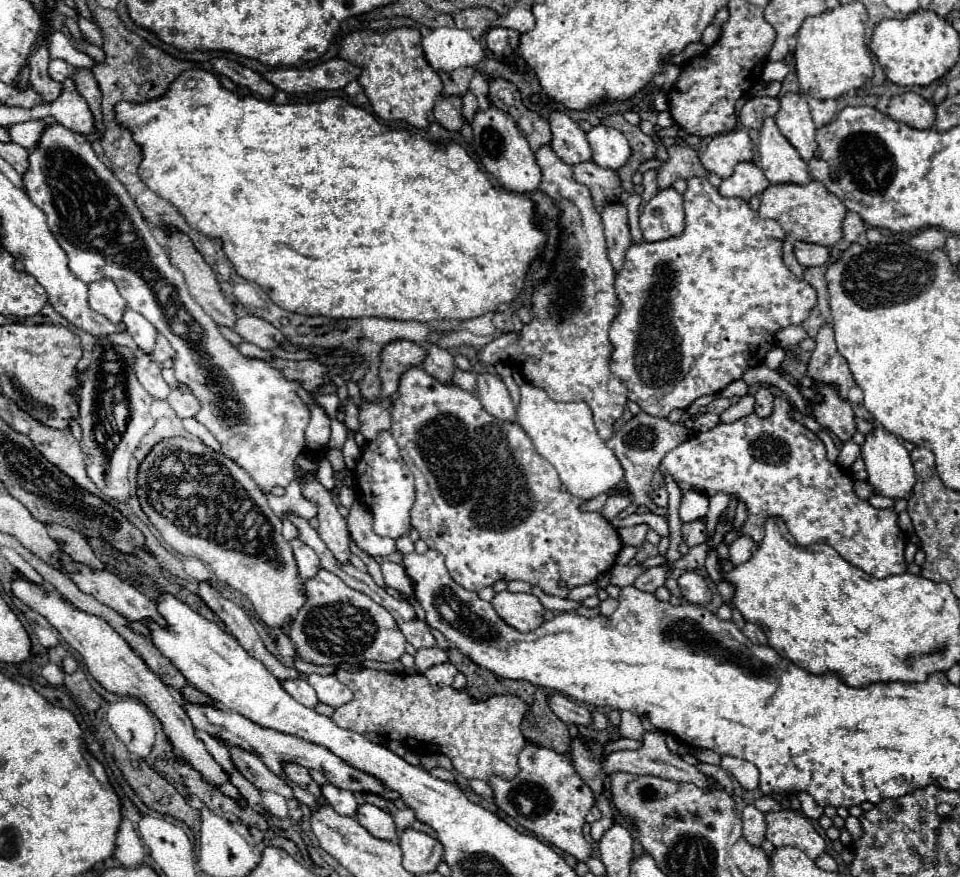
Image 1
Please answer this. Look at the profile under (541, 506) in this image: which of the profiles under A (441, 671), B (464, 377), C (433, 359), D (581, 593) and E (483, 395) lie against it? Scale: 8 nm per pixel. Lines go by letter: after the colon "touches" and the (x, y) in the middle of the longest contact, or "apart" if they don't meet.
A: apart
B: touches (463, 388)
C: touches (434, 376)
D: touches (579, 586)
E: touches (489, 412)

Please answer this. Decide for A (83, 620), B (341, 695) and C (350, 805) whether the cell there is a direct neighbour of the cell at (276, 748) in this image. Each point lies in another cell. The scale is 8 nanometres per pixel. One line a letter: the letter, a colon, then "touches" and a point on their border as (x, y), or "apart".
A: touches (188, 717)
B: apart
C: touches (343, 788)

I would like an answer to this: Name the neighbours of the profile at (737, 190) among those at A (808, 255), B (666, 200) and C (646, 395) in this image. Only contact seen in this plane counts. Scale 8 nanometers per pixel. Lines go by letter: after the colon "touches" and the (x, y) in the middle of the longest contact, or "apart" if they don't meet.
A: apart
B: apart
C: touches (730, 196)

